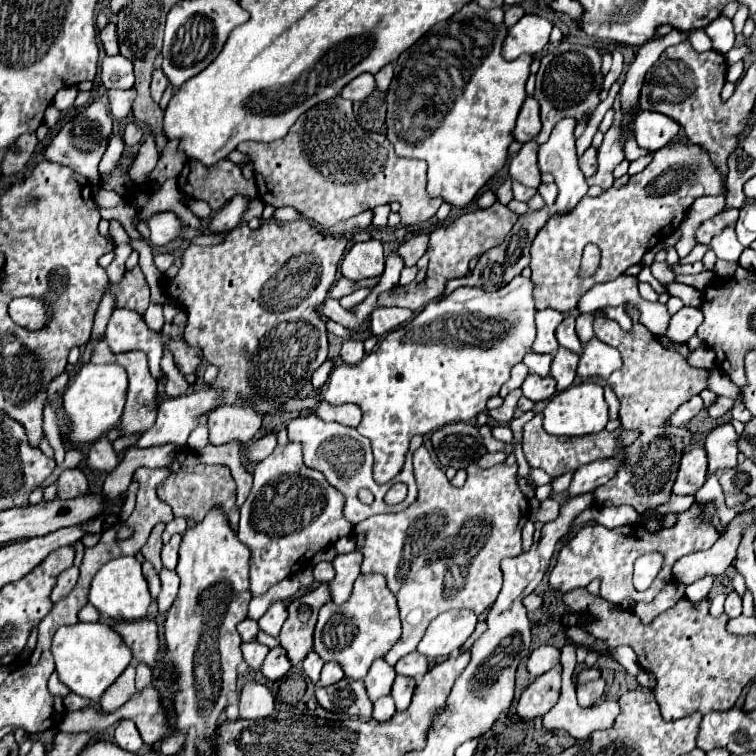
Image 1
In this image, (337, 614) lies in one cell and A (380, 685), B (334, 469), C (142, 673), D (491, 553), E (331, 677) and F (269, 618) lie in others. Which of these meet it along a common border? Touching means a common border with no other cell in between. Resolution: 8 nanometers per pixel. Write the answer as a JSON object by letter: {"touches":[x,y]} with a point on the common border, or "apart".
{"A":{"touches":[371,665]},"B":"apart","C":"apart","D":{"touches":[396,605]},"E":{"touches":[337,664]},"F":"apart"}

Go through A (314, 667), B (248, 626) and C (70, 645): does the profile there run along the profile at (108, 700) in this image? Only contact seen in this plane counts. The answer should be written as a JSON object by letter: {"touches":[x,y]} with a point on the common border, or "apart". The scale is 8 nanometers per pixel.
{"A":"apart","B":"apart","C":{"touches":[116,678]}}

